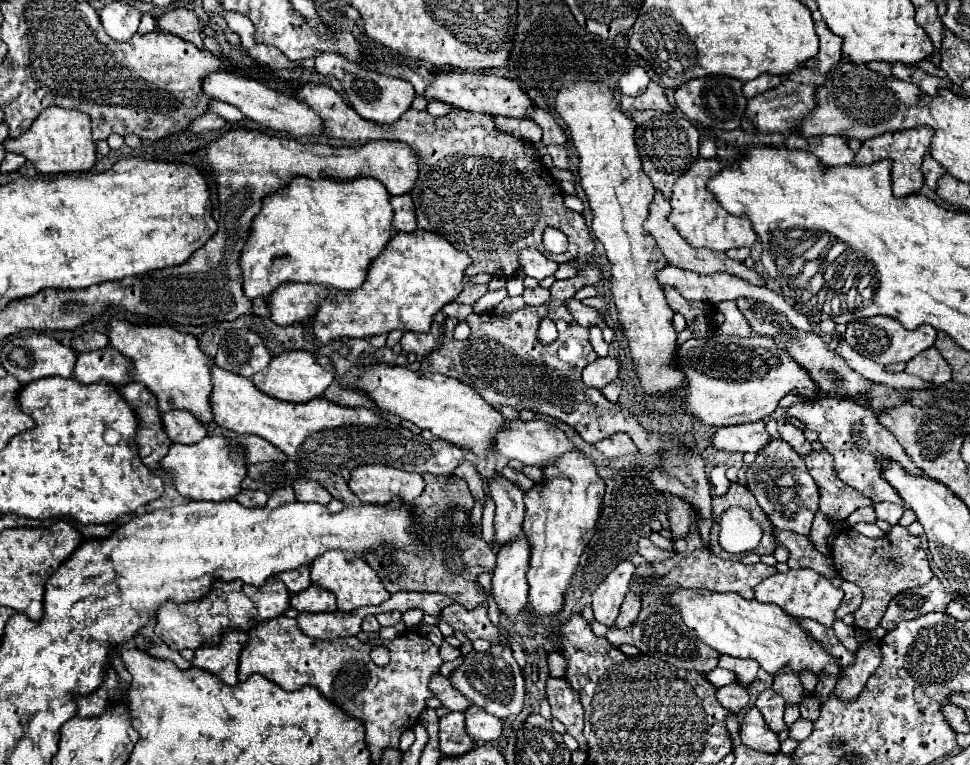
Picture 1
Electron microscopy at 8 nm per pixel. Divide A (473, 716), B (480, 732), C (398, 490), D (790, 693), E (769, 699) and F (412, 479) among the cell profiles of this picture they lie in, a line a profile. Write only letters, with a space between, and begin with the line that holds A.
A B
C F
D
E

